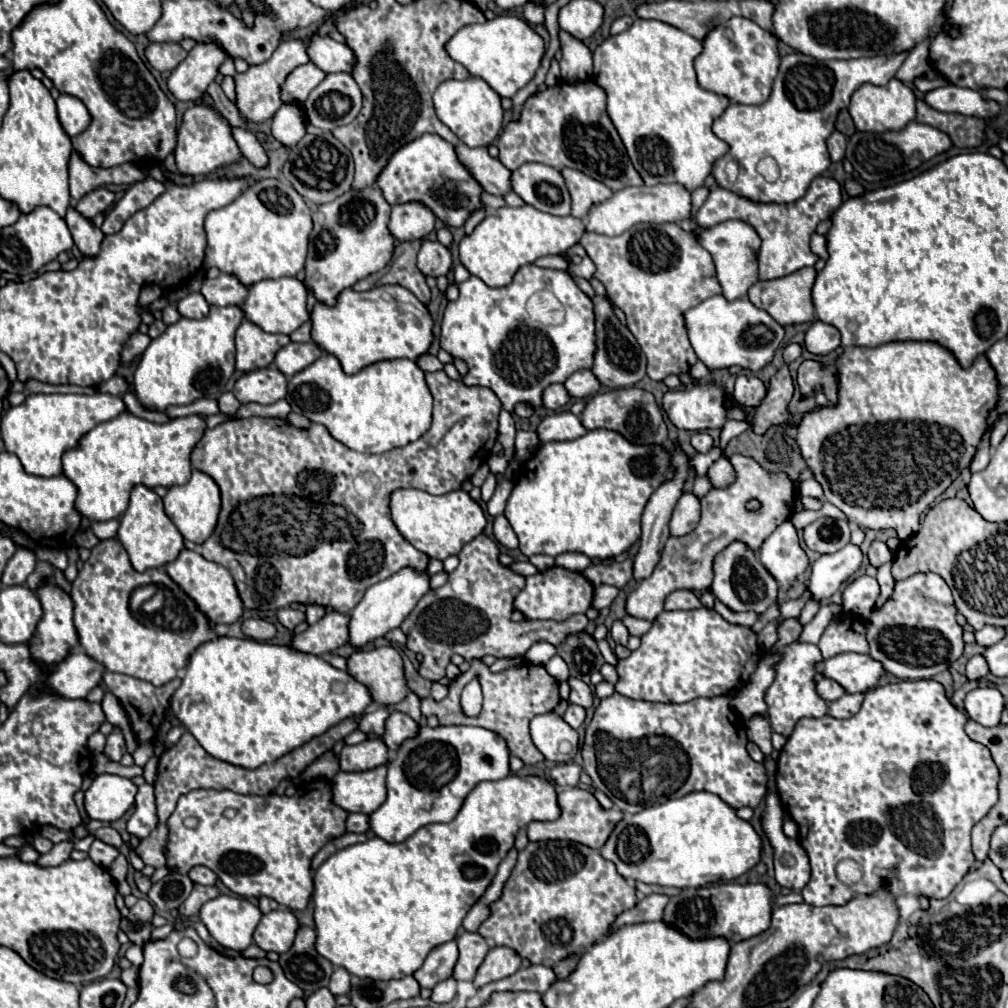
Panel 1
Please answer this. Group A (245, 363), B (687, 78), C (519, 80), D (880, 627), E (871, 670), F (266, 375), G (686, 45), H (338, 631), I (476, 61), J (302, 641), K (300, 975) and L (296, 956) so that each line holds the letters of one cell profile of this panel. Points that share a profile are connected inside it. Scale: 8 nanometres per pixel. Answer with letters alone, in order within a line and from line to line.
A
B G
C I
D
E
F
H J
K L

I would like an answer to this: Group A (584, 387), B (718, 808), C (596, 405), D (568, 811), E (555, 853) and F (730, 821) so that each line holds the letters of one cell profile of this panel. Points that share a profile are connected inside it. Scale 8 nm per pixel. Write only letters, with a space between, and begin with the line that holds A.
A
B F
C
D
E

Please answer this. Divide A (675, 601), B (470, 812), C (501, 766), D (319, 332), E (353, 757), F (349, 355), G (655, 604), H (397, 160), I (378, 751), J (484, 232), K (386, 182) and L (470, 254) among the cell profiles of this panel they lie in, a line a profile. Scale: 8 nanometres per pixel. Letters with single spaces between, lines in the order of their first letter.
A
B
C
D F
E I
G
H K
J L

